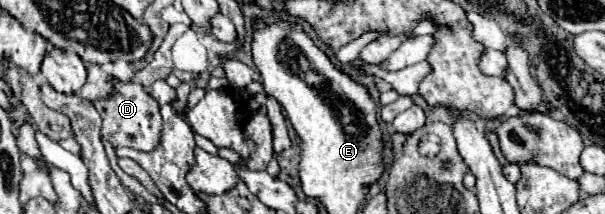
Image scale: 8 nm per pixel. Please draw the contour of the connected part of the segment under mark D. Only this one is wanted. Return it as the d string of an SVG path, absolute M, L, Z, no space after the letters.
M112 80L112 92L108 98L94 100L94 108L102 116L102 136L116 148L116 146L128 146L142 152L152 152L156 146L160 146L160 134L162 134L162 116L158 102L144 92L144 86L128 80Z

